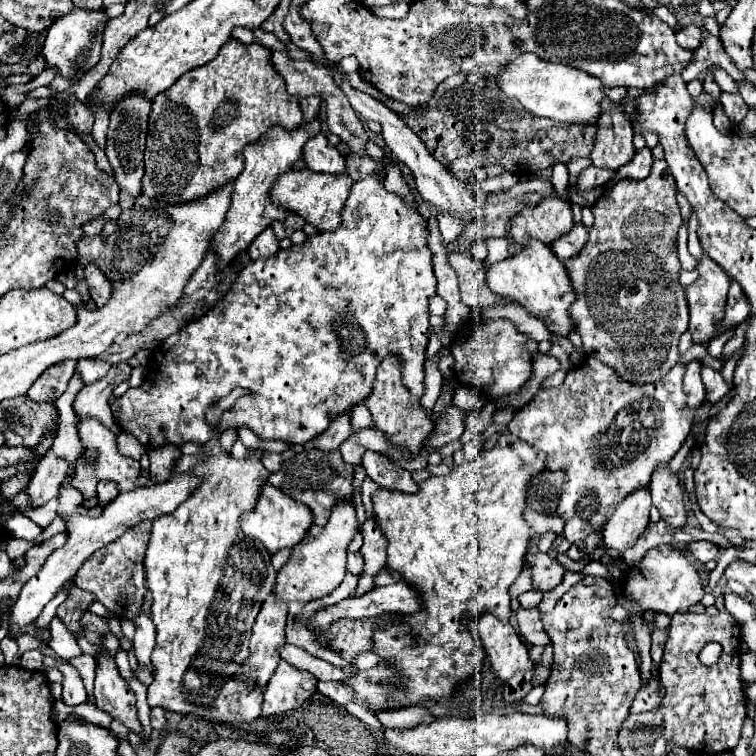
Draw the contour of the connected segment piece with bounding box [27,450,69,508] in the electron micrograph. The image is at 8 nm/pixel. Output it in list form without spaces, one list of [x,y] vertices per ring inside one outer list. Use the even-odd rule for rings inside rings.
[[[51,450],[39,460],[37,470],[33,472],[31,484],[27,486],[33,508],[45,506],[51,498],[57,498],[59,484],[65,480],[67,470],[69,470],[69,464],[63,458],[55,456],[55,452]]]

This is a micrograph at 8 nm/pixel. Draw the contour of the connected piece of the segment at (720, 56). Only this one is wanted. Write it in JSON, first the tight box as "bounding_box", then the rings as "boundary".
{"bounding_box":[682,36,745,83],"boundary":[[[707,36],[703,44],[695,50],[695,58],[682,72],[682,78],[685,83],[696,79],[701,73],[704,73],[709,66],[719,66],[735,80],[744,81],[745,77],[742,72],[736,68],[727,52],[723,52],[723,44],[715,36]]]}

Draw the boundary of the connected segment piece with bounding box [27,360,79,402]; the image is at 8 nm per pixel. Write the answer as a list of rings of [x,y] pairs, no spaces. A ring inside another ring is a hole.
[[[67,360],[65,364],[53,364],[47,368],[47,372],[43,372],[43,376],[39,376],[39,380],[35,380],[35,384],[27,390],[27,398],[35,402],[49,402],[51,398],[59,398],[67,390],[77,362],[79,360]]]

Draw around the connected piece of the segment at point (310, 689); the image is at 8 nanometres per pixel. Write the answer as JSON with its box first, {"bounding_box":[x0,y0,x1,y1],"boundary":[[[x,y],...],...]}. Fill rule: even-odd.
{"bounding_box":[261,660,317,716],"boundary":[[[281,660],[271,680],[267,682],[263,694],[263,712],[261,716],[271,714],[285,714],[289,710],[299,708],[305,700],[309,700],[317,690],[317,678],[307,672],[291,666],[289,662]]]}

